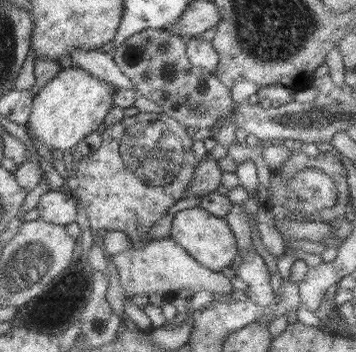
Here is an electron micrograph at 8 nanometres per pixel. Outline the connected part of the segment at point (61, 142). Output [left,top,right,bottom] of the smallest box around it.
[29,67,116,150]

